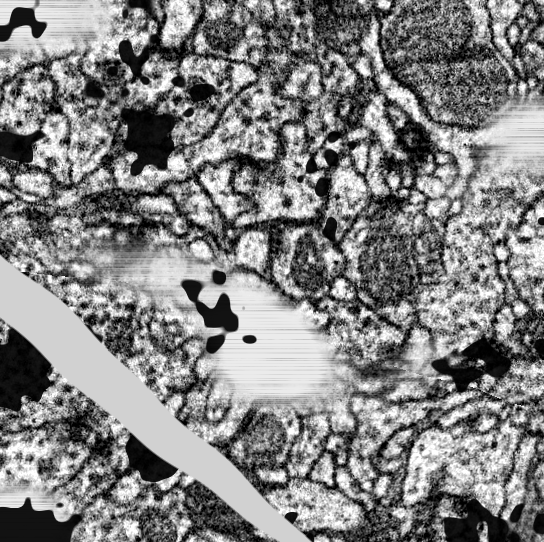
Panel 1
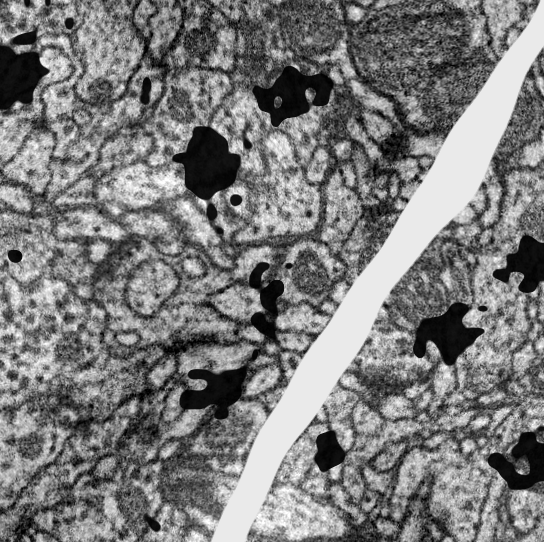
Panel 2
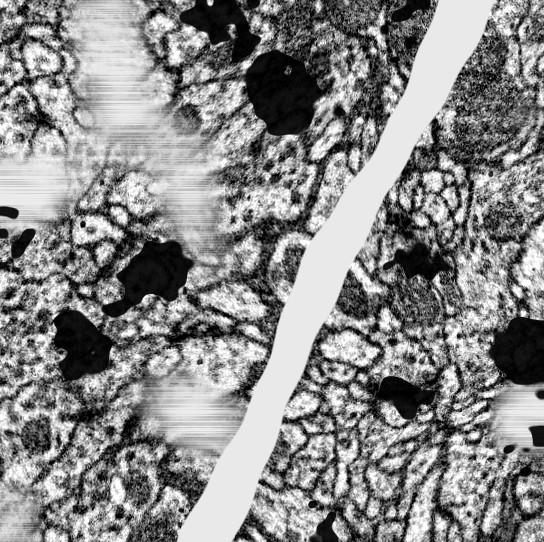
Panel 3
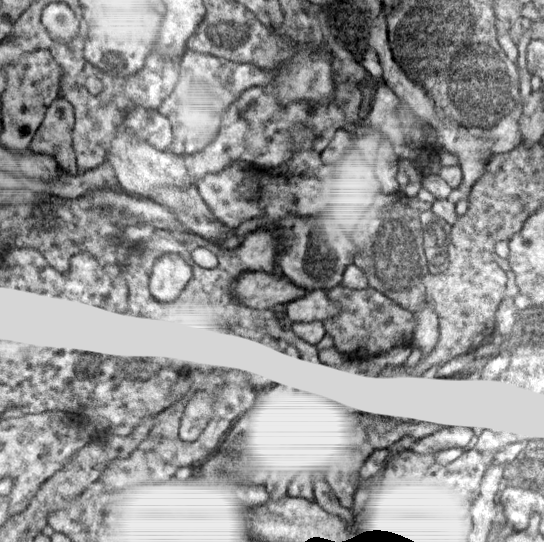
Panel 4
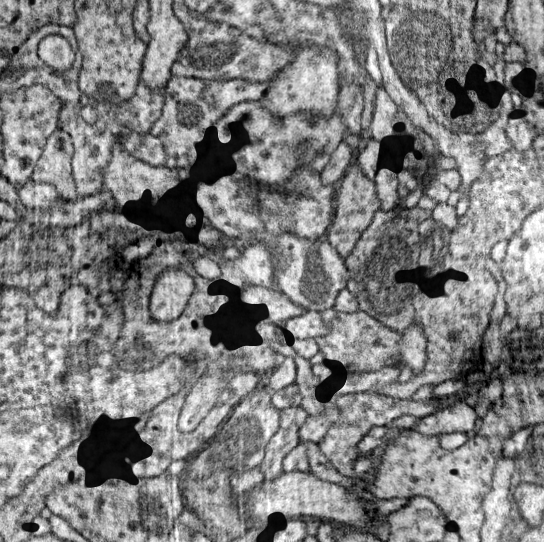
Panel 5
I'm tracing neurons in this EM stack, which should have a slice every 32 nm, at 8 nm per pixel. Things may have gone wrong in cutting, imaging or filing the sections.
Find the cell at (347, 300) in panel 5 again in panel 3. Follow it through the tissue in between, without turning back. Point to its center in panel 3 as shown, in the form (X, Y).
(389, 320)

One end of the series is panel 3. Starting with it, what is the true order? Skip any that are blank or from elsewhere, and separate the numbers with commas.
3, 2, 1, 4, 5

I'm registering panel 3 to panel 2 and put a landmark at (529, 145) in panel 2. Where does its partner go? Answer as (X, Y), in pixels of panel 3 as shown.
(507, 149)

